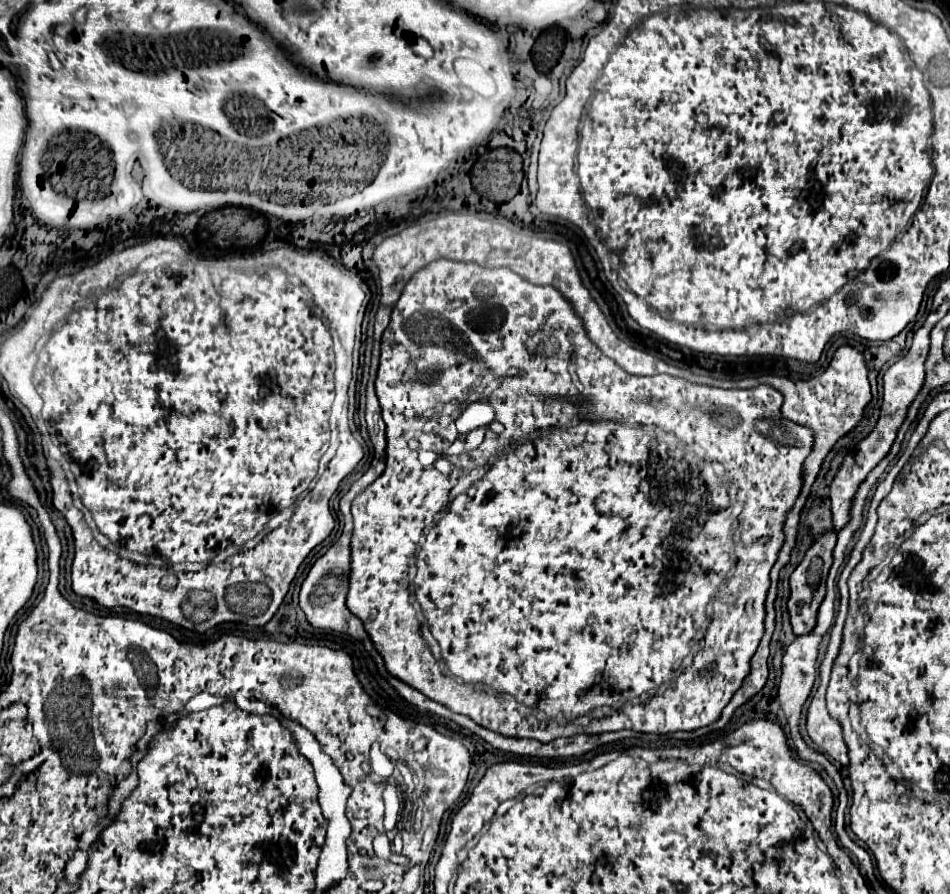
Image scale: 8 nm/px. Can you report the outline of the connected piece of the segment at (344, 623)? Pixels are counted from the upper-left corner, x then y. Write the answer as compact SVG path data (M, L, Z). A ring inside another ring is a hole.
M373 460L370 468L368 468L368 472L366 472L360 480L356 480L356 482L352 484L352 488L342 496L342 500L340 500L340 512L344 514L344 530L342 530L342 536L338 538L338 542L334 542L334 544L328 548L328 552L326 552L324 556L320 556L320 558L314 562L314 566L310 568L306 580L302 582L302 588L300 588L300 608L304 610L304 614L306 614L306 618L308 618L308 622L310 622L312 626L314 626L314 628L324 628L324 630L344 632L344 634L350 634L352 638L360 640L360 642L366 646L366 650L370 652L370 656L378 662L378 666L384 664L384 660L382 660L382 656L378 654L378 650L374 648L370 636L366 634L362 620L360 620L358 616L354 616L354 614L346 608L346 594L348 594L348 588L350 588L350 536L352 536L350 504L352 504L352 500L354 500L360 492L366 490L366 486L368 486L370 482L374 482L374 480L382 474L385 466L384 462L385 460Z

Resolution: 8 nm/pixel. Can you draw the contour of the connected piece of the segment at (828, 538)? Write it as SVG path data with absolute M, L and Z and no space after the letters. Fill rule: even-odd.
M830 528L828 532L816 536L816 540L812 542L812 546L804 554L802 562L798 564L798 568L790 576L788 612L790 612L790 620L792 620L792 628L794 628L794 634L796 636L800 632L810 632L810 628L814 628L816 610L818 610L818 604L822 602L822 596L826 592L826 572L830 570L830 564L832 564L834 540L836 540L836 530L834 528Z

